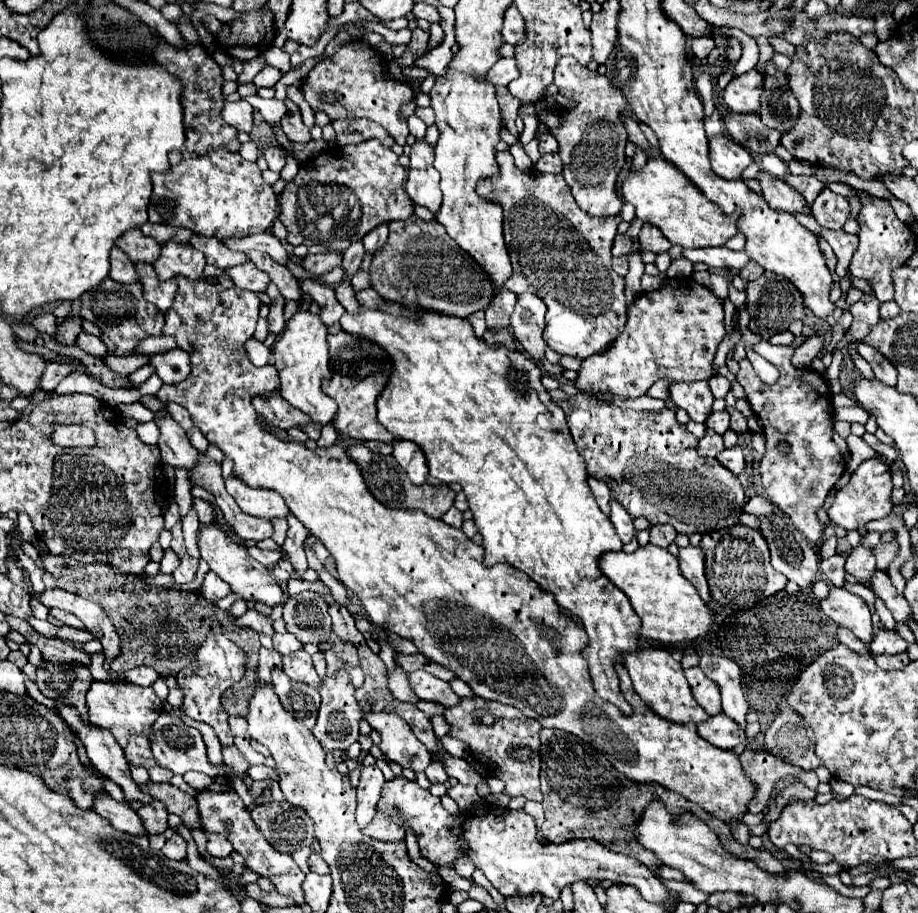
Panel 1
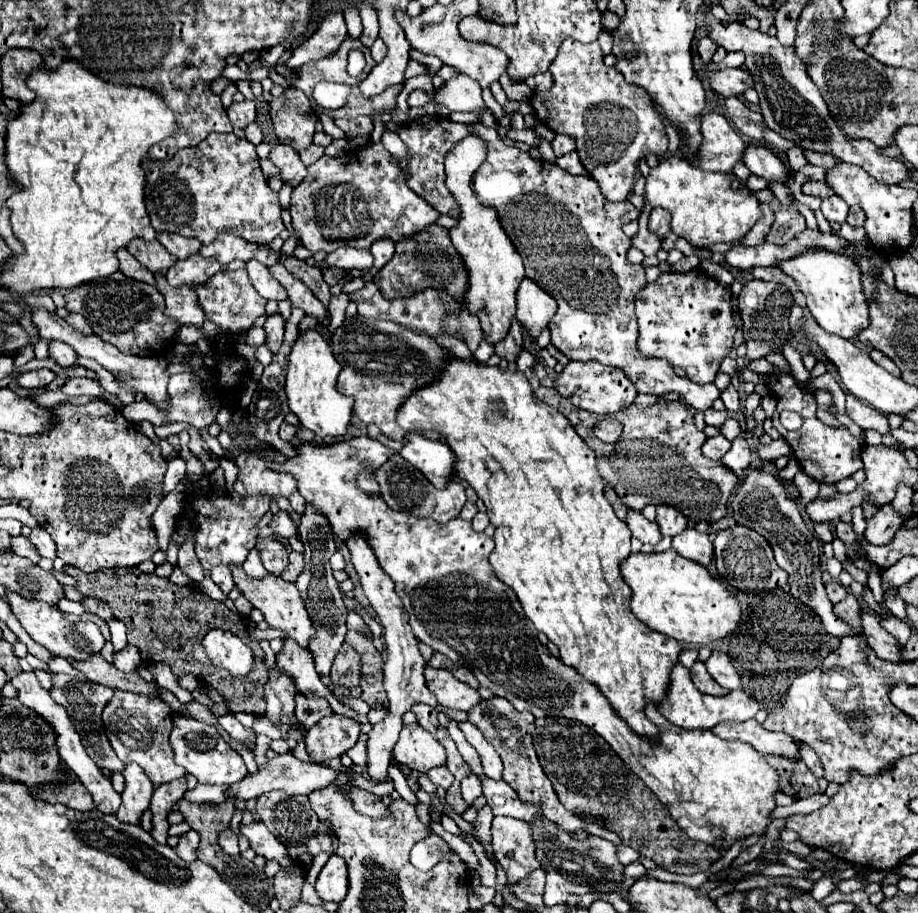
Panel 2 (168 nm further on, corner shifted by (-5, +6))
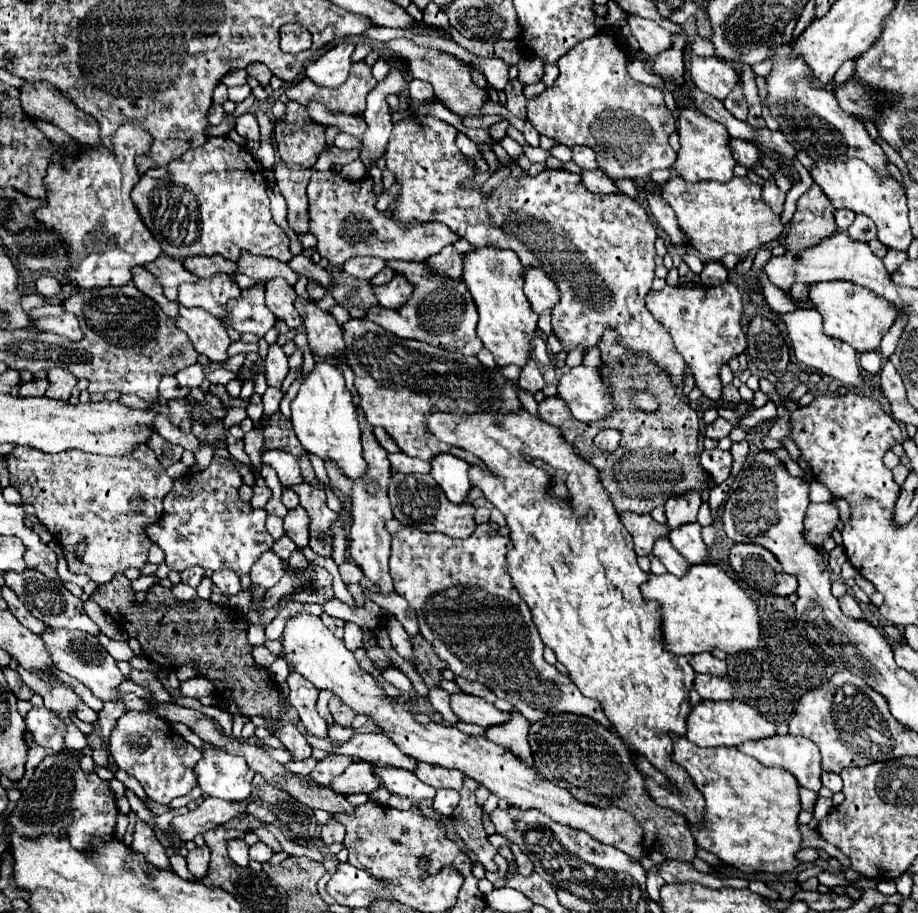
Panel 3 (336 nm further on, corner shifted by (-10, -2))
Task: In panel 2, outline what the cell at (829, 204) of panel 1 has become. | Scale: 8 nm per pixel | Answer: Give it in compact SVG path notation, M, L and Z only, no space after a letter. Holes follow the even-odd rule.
M834 194L834 196L822 200L822 214L826 216L828 222L842 224L848 216L848 204L838 194Z

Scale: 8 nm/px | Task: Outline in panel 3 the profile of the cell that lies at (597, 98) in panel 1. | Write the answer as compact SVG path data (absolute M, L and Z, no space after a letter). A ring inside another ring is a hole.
M599 30L599 34L579 42L573 50L569 50L563 58L557 60L559 64L559 78L553 86L549 86L545 92L541 92L537 98L527 102L527 120L533 124L533 128L549 136L561 144L587 144L599 154L599 168L609 178L647 178L651 170L671 168L677 154L669 146L667 138L675 130L675 118L665 108L663 92L655 86L647 86L641 82L635 82L627 74L627 56L615 42L609 30Z

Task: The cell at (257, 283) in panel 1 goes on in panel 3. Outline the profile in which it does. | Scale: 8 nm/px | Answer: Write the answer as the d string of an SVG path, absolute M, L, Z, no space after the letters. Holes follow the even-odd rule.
M275 278L265 284L267 308L277 316L277 320L283 320L289 330L301 326L301 316L295 310L295 300L297 300L295 290L281 278Z

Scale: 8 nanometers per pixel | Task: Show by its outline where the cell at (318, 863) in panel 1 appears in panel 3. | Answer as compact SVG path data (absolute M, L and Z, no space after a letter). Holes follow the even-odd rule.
M329 818L329 822L323 824L321 836L323 836L325 846L331 846L333 842L343 842L343 838L345 838L345 828L343 828L343 824L337 822L335 818Z

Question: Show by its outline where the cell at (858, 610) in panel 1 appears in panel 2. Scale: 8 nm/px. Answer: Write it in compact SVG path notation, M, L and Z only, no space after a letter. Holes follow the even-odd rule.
M860 612L862 618L862 634L868 640L868 646L878 654L878 658L882 660L890 660L890 662L898 662L898 650L900 646L894 642L894 638L880 626L880 620L874 612Z

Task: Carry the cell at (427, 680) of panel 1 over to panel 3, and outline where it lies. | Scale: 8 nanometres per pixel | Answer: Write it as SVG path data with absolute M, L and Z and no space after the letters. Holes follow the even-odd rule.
M453 694L451 696L451 710L455 716L463 722L473 722L483 728L503 724L511 718L509 712L497 710L493 704L483 702L479 696L469 696L469 694Z

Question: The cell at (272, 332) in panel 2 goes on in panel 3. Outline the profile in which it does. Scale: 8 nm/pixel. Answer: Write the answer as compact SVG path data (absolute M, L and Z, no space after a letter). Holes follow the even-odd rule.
M271 344L269 354L265 358L267 384L273 388L281 388L281 382L285 380L287 372L289 372L289 366L287 366L287 356L285 356L283 348L277 344Z

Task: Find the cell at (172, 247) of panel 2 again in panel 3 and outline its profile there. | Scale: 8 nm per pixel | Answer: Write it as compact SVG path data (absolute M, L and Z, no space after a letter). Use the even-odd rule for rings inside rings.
M211 256L211 258L187 258L185 262L185 268L189 272L193 272L195 276L199 278L211 278L213 274L217 272L223 272L227 274L231 280L235 280L235 274L237 274L237 264L231 262L231 260L223 260L219 256Z

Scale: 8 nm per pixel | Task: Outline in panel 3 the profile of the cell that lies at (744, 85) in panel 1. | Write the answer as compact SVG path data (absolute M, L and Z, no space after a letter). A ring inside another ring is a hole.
M691 54L689 72L695 86L717 100L723 100L735 88L735 82L739 82L737 72L727 62L719 62L715 56L703 58Z

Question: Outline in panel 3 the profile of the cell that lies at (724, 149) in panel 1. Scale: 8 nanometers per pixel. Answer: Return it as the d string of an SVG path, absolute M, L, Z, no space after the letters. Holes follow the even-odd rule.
M683 108L679 116L679 134L681 134L681 148L677 152L677 160L673 164L675 172L687 180L687 182L703 182L703 180L717 180L727 182L733 176L733 154L727 146L729 134L723 124L711 122L705 114L699 114L699 110Z

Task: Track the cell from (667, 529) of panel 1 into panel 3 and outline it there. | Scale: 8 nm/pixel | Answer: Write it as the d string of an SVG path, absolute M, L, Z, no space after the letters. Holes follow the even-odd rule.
M691 490L685 492L681 496L673 496L665 502L665 514L667 514L667 526L675 528L675 526L683 526L687 522L695 522L697 520L697 512L701 506L701 496Z

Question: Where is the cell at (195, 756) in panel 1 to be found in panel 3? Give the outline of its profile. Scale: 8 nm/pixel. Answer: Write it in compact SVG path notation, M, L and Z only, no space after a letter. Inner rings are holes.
M205 744L203 760L195 766L197 784L203 794L223 798L227 802L243 802L251 794L253 770L241 756L231 756L223 750Z

